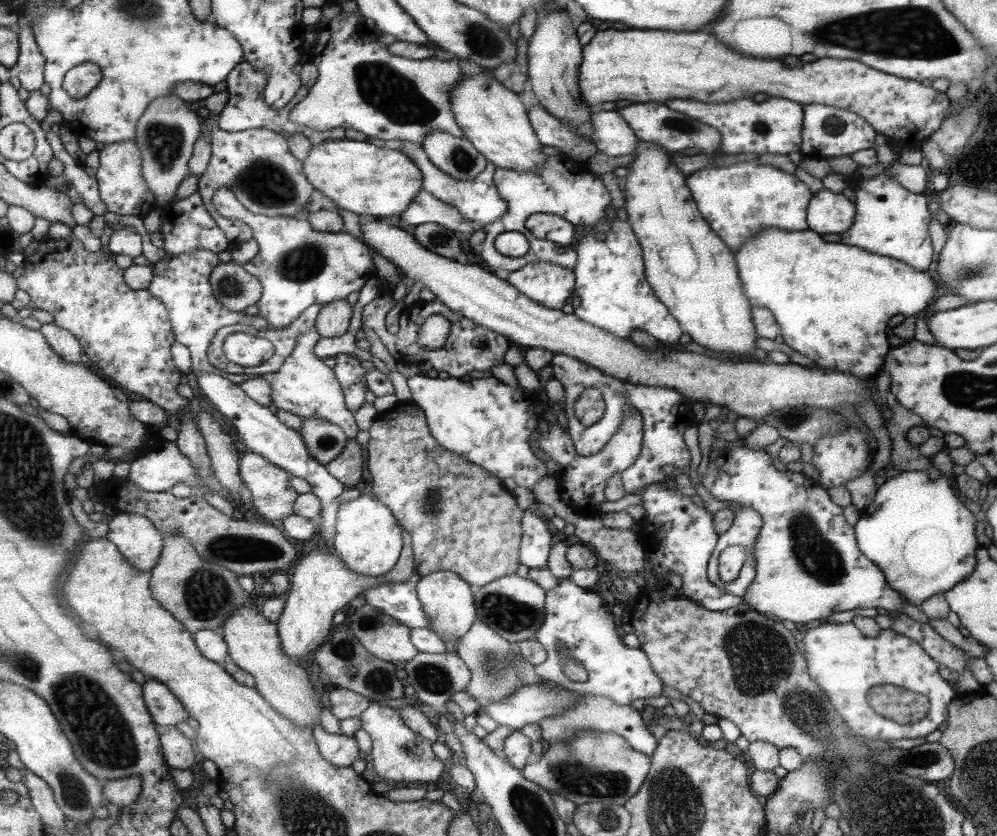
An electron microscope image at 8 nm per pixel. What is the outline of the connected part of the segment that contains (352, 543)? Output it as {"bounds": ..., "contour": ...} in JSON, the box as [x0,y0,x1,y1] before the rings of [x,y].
{"bounds":[335,494,405,578],"contour":[[[367,494],[367,496],[359,496],[355,500],[341,504],[335,548],[339,558],[343,558],[351,570],[363,576],[383,578],[397,568],[403,556],[403,550],[405,550],[403,534],[405,530],[401,528],[399,518],[395,518],[395,512],[381,500],[371,498]]]}

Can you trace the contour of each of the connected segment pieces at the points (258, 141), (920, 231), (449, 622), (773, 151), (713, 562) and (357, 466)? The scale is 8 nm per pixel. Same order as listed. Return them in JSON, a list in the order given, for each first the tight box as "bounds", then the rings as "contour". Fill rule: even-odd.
[{"bounds":[201,128,315,246],"contour":[[[253,128],[245,132],[225,132],[215,130],[213,134],[213,160],[205,176],[201,178],[201,196],[205,200],[207,212],[213,216],[215,222],[219,222],[221,230],[229,238],[233,246],[243,244],[253,238],[253,230],[235,218],[221,218],[215,210],[215,194],[223,186],[233,186],[235,196],[239,196],[239,202],[255,214],[265,214],[269,218],[293,218],[295,214],[307,210],[309,200],[313,196],[315,186],[305,174],[305,162],[299,160],[289,146],[289,138],[285,134],[279,134],[269,128]]]},{"bounds":[839,174,933,272],"contour":[[[877,174],[869,180],[865,178],[851,192],[855,194],[855,226],[841,234],[839,242],[857,246],[867,252],[871,250],[871,254],[901,262],[915,272],[927,272],[933,252],[931,240],[927,236],[929,210],[925,198],[921,194],[907,192],[907,188],[903,188],[895,178],[887,174]]]},{"bounds":[419,570,479,642],"contour":[[[441,570],[435,574],[425,576],[419,582],[419,598],[431,616],[433,630],[443,636],[443,640],[449,642],[451,636],[465,636],[473,624],[479,620],[479,608],[477,608],[477,598],[475,598],[475,586],[467,582],[461,574],[451,572],[451,570]]]},{"bounds":[663,98,803,156],"contour":[[[669,98],[667,102],[663,102],[667,108],[677,110],[681,114],[687,114],[691,118],[697,118],[699,122],[705,122],[713,128],[717,128],[723,136],[723,144],[721,144],[721,152],[723,154],[741,154],[741,152],[755,152],[755,154],[765,154],[769,152],[769,156],[787,156],[793,150],[801,150],[803,138],[801,138],[801,130],[803,130],[803,104],[789,100],[789,98],[767,98],[765,102],[753,102],[747,98],[741,100],[731,100],[731,102],[703,102],[703,100],[693,100],[693,98]]]},{"bounds":[707,508,761,598],"contour":[[[743,508],[735,514],[735,520],[733,520],[733,526],[723,534],[719,536],[719,542],[713,550],[713,558],[709,560],[709,566],[707,566],[707,578],[711,584],[719,586],[719,590],[725,590],[727,594],[733,594],[733,596],[739,596],[743,598],[755,578],[755,556],[753,556],[753,550],[755,550],[755,540],[759,536],[759,528],[761,528],[761,518],[759,518],[759,512],[751,510],[751,508]],[[727,546],[743,546],[747,548],[747,558],[745,558],[745,566],[741,568],[739,572],[739,578],[735,578],[733,582],[729,584],[721,584],[721,580],[717,578],[717,558],[719,554],[723,552],[723,548]]]},{"bounds":[327,438,365,488],"contour":[[[351,438],[351,442],[347,444],[347,450],[343,450],[343,454],[335,462],[327,464],[327,468],[331,476],[335,476],[345,486],[353,488],[363,480],[363,464],[365,464],[363,448],[355,438]]]}]

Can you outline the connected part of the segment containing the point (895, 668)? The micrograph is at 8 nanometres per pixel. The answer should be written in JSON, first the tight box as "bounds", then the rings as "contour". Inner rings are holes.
{"bounds":[803,622,955,742],"contour":[[[827,622],[827,624],[819,624],[815,628],[817,630],[807,630],[807,634],[803,638],[803,642],[807,642],[807,646],[803,648],[803,658],[807,660],[807,672],[811,674],[811,680],[815,680],[815,684],[819,684],[819,688],[823,688],[823,692],[827,692],[831,696],[831,704],[835,704],[835,708],[839,708],[839,716],[847,718],[847,726],[851,728],[853,736],[867,738],[867,740],[881,740],[881,742],[919,740],[921,736],[929,736],[929,732],[933,732],[947,718],[947,706],[951,706],[951,702],[955,702],[955,692],[951,690],[947,680],[943,680],[937,674],[935,660],[919,646],[919,642],[895,632],[893,628],[881,630],[877,638],[863,636],[861,630],[853,622],[847,622],[847,624],[829,624]],[[885,684],[903,688],[907,692],[923,694],[929,702],[927,716],[917,724],[895,724],[893,720],[873,714],[873,710],[867,704],[867,694],[873,686],[885,686]]]}

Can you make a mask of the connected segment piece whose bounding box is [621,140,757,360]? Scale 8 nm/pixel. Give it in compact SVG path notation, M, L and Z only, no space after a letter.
M639 140L633 152L633 162L627 168L627 176L621 180L623 192L623 208L627 214L627 224L631 224L631 232L635 232L635 240L643 250L645 278L653 288L659 302L667 306L667 310L675 316L683 332L689 334L693 344L699 344L717 352L737 352L739 360L749 360L757 354L755 342L755 324L751 322L751 304L743 294L743 284L739 280L739 270L735 266L735 254L731 248L711 232L707 220L703 220L695 198L691 196L691 188L687 186L687 176L671 166L671 156L667 156L665 148L657 142Z

